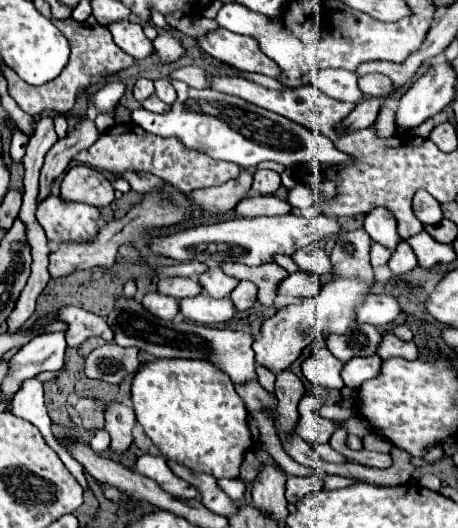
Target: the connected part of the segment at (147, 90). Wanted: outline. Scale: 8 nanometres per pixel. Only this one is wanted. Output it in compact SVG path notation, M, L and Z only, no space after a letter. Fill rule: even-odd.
M137 79L135 89L133 89L133 95L135 95L137 101L143 101L143 99L151 97L153 93L155 93L155 87L153 87L151 79Z

